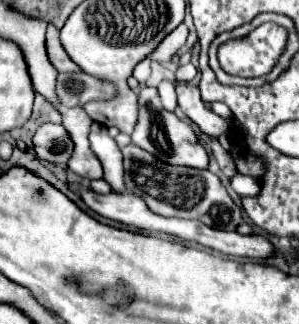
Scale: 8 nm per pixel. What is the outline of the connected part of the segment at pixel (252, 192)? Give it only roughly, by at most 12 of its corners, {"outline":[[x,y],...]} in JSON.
{"outline":[[241,172],[231,176],[239,196],[257,196],[259,180]]}

